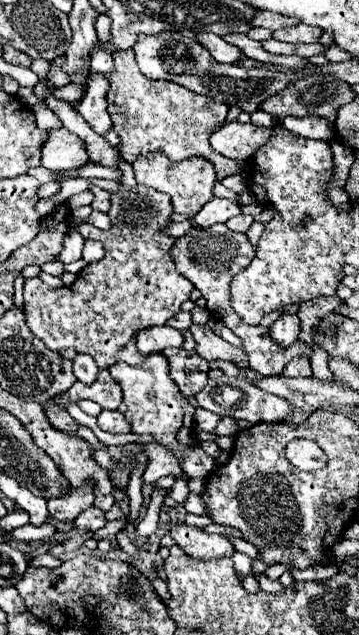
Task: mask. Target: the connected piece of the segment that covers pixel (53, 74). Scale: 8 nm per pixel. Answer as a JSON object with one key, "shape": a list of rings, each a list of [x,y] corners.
{"shape":[[[51,62],[51,64],[49,64],[49,70],[45,72],[45,80],[51,82],[53,86],[63,86],[63,84],[69,82],[69,78],[71,78],[71,76],[69,76],[59,64],[55,64],[55,62]]]}

